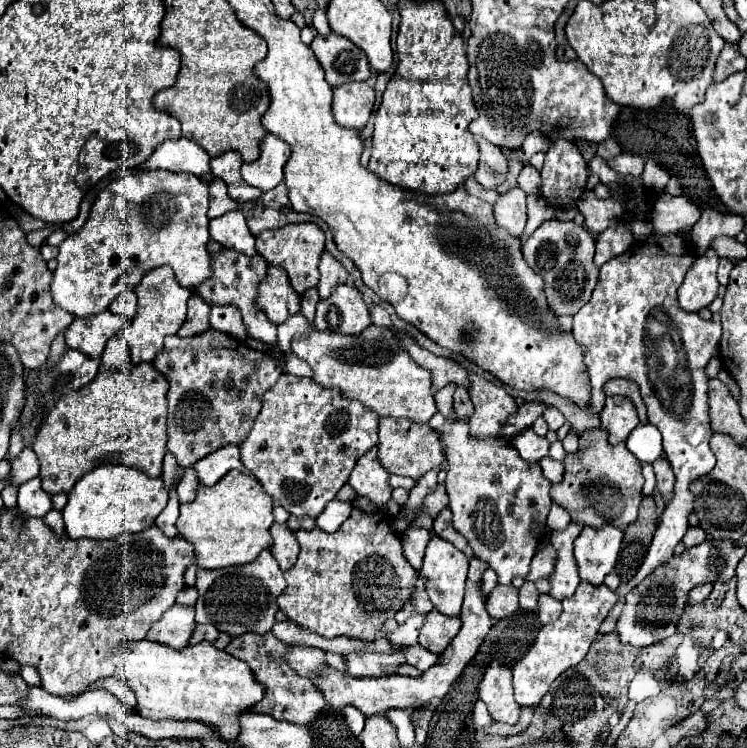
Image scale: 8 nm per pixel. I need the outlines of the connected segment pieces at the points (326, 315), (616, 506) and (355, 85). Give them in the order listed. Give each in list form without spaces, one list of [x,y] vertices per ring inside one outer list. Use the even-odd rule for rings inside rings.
[[[341,284],[329,298],[317,304],[313,322],[319,332],[357,336],[371,324],[371,318],[363,296],[355,288]]]
[[[601,426],[585,430],[579,436],[589,436],[589,442],[581,444],[577,452],[565,456],[565,474],[561,482],[551,484],[551,500],[565,506],[575,524],[591,528],[613,524],[625,530],[637,520],[637,510],[641,504],[641,462],[627,450],[625,442],[619,442],[617,446],[609,444],[607,430]]]
[[[351,82],[333,88],[333,118],[345,128],[363,128],[375,104],[375,92],[367,82]]]

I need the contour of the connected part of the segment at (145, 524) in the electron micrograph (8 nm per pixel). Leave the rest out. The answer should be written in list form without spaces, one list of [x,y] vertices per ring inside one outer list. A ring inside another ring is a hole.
[[[123,464],[97,466],[69,492],[67,506],[61,512],[65,532],[69,538],[113,538],[125,532],[141,532],[153,526],[167,504],[167,496],[161,478],[149,478],[145,472]]]

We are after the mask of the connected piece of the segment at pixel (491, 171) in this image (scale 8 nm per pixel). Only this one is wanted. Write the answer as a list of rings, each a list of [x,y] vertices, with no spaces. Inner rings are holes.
[[[479,140],[479,150],[481,150],[481,160],[479,160],[479,166],[475,170],[475,180],[483,188],[495,190],[505,180],[507,158],[499,146],[495,146],[487,140]]]

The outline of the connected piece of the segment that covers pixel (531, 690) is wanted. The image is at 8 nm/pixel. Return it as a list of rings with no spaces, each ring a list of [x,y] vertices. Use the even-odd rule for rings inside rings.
[[[581,582],[577,592],[571,598],[563,600],[563,612],[557,620],[545,624],[537,638],[535,644],[531,646],[531,650],[513,664],[511,672],[513,672],[513,688],[515,688],[515,702],[519,706],[537,706],[541,702],[541,698],[545,696],[545,692],[549,690],[551,682],[565,672],[571,666],[577,666],[583,656],[587,654],[591,642],[595,640],[601,622],[607,618],[609,610],[621,600],[623,592],[621,590],[611,590],[605,584],[601,586],[593,586],[593,584],[585,584]]]

